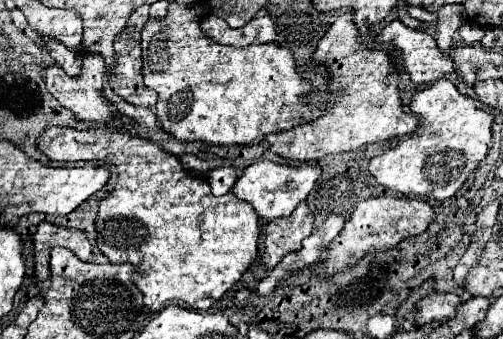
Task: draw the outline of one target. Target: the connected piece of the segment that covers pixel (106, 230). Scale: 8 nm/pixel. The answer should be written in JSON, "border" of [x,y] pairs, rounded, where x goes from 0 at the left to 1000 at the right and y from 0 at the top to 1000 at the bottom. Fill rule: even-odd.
{"border":[[[179,363],[175,381],[91,375],[87,392],[76,404],[72,434],[99,475],[203,475],[211,487],[231,487],[231,558],[223,558],[215,581],[199,593],[191,640],[191,717],[203,752],[219,764],[219,776],[254,770],[266,782],[266,835],[282,858],[286,900],[298,917],[318,917],[326,900],[342,888],[366,888],[370,900],[394,917],[417,912],[509,764],[517,652],[505,628],[505,611],[469,587],[465,569],[425,581],[410,528],[402,534],[398,522],[378,522],[362,499],[354,463],[322,445],[306,416],[262,398],[250,381],[215,375],[211,363]]]}

